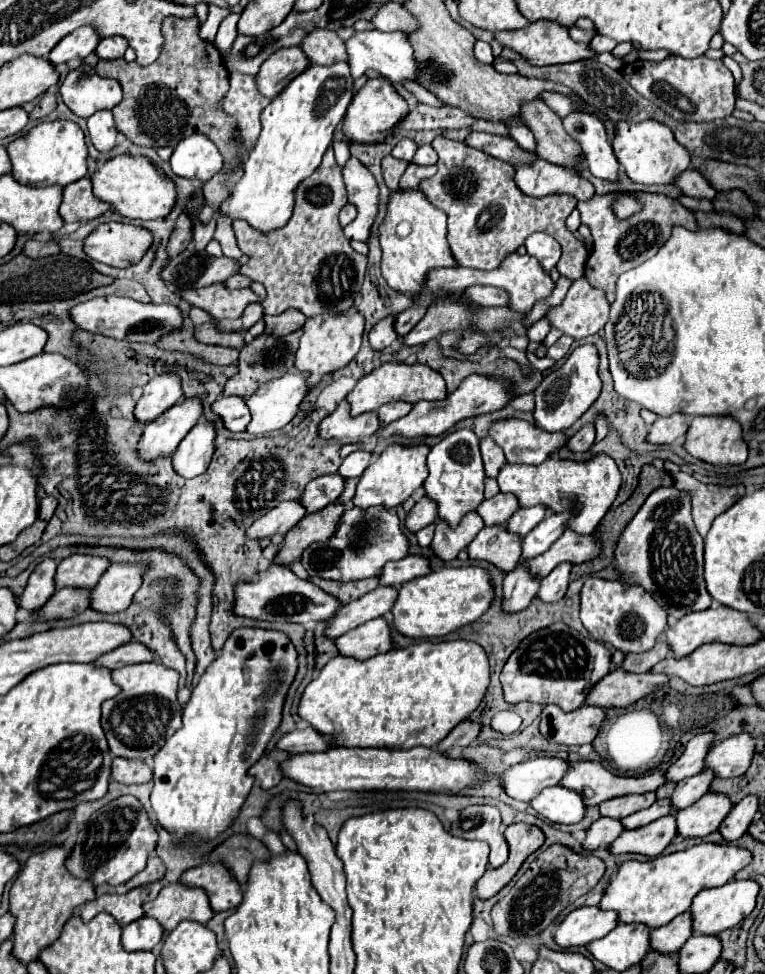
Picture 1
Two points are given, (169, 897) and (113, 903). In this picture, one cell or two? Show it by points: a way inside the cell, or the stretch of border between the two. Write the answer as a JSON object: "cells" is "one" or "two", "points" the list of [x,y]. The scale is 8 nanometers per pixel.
{"cells":"two","points":[[143,915],[142,906],[146,902],[155,900],[163,885]]}

